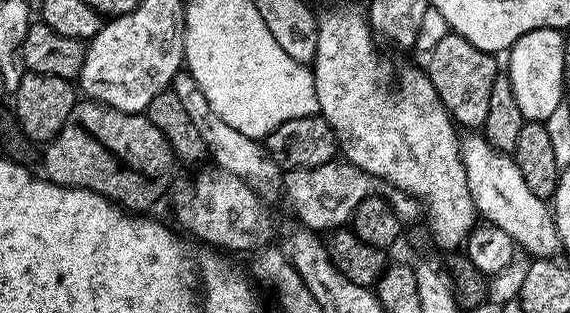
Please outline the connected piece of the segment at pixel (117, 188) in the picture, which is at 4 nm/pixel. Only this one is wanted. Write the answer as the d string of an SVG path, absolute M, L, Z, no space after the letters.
M90 100L76 101L69 120L42 150L42 173L48 182L91 190L128 212L150 211L147 209L168 193L173 182L171 165L177 162L169 140L157 132L146 113L121 112Z

